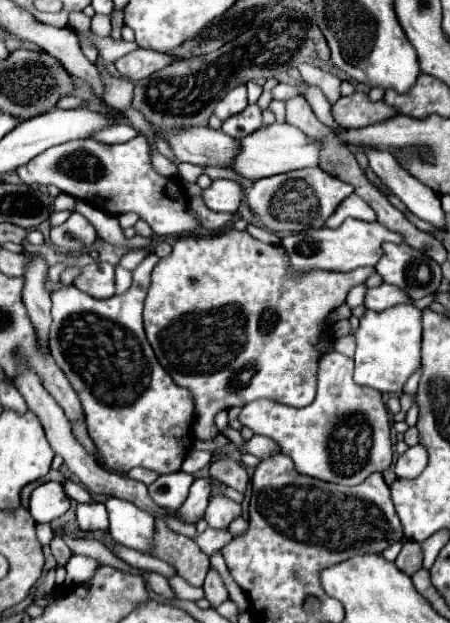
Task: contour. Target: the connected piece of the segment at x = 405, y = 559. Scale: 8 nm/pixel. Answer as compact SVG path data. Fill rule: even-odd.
M407 541L399 553L399 557L395 559L397 569L401 569L407 575L413 575L421 569L421 561L423 561L423 553L421 553L421 545L415 541Z

